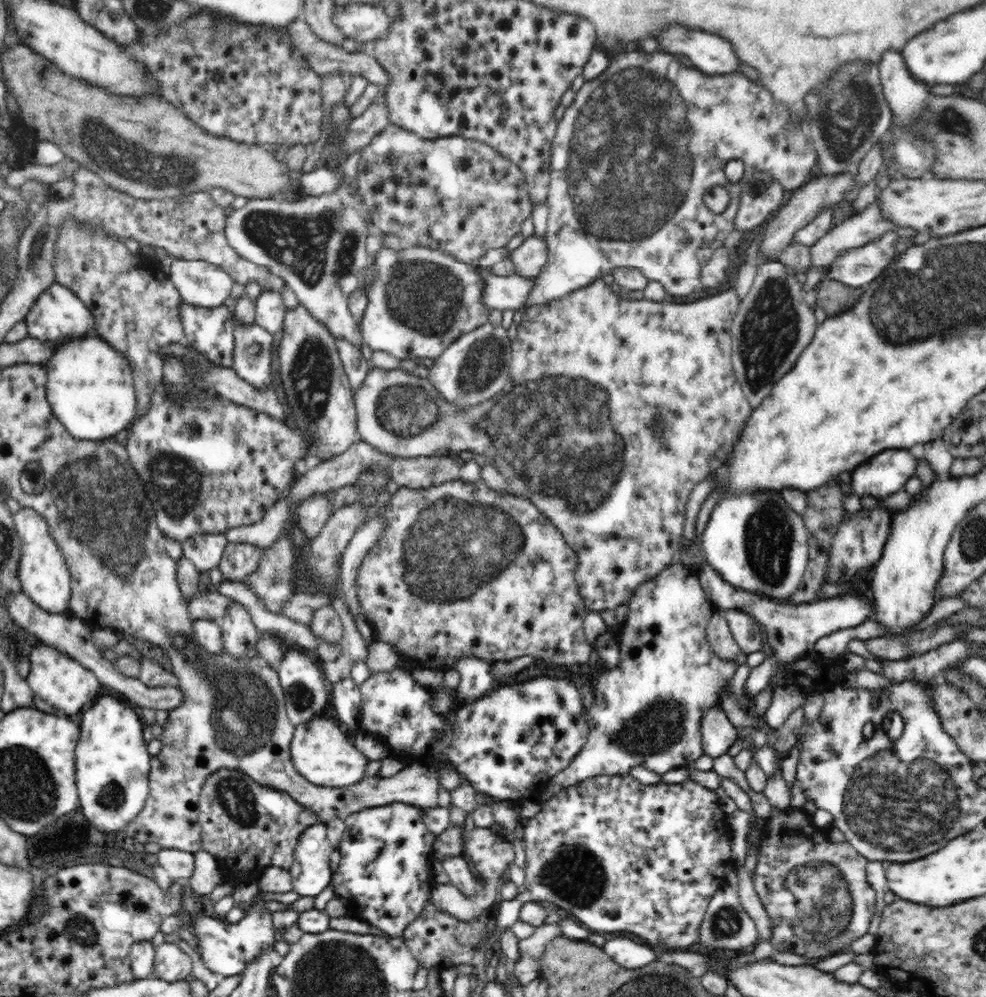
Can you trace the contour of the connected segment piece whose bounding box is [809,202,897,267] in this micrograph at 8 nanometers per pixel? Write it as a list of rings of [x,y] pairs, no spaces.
[[[870,203],[860,212],[850,211],[850,218],[831,228],[816,244],[809,247],[813,266],[826,266],[850,248],[862,246],[888,230],[897,228],[892,221],[882,217],[880,205]]]

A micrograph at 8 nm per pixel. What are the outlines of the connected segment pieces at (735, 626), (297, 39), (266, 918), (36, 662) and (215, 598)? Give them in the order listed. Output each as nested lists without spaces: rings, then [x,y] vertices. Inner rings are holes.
[[[742,610],[721,611],[740,651],[745,655],[760,652],[766,641],[764,626],[752,614]]]
[[[298,18],[292,21],[290,25],[285,27],[286,33],[292,38],[292,45],[296,49],[300,50],[302,55],[306,56],[310,67],[321,77],[324,76],[362,76],[366,78],[368,83],[378,83],[388,84],[389,79],[387,74],[382,72],[381,67],[378,62],[372,58],[372,56],[365,53],[350,53],[346,52],[341,46],[334,45],[330,42],[324,42],[320,38],[313,34],[310,25],[303,18]]]
[[[262,900],[254,904],[253,912],[234,924],[214,915],[207,915],[205,907],[191,917],[190,930],[197,939],[195,948],[200,959],[206,964],[206,968],[220,979],[240,975],[246,964],[260,955],[262,948],[272,947],[276,942],[271,912],[264,907]]]
[[[44,642],[33,643],[33,645],[34,648],[29,656],[29,662],[31,662],[29,673],[26,678],[32,692],[54,708],[64,710],[66,716],[78,719],[82,708],[98,696],[101,685],[98,677],[90,669],[61,653],[52,645],[46,645]]]
[[[216,590],[203,594],[198,592],[190,602],[187,602],[187,609],[194,619],[220,622],[226,614],[227,608],[234,603],[238,602],[220,592],[216,592]]]

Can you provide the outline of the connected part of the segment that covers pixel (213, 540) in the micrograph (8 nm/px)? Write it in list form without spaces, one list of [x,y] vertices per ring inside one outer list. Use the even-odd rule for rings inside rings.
[[[198,534],[192,538],[184,539],[181,544],[184,557],[198,569],[198,572],[208,572],[213,568],[219,568],[220,561],[228,546],[226,535],[222,534]]]

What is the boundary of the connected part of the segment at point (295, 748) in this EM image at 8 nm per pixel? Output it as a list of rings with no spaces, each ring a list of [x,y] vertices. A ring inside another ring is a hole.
[[[314,718],[304,725],[295,727],[293,740],[291,742],[292,763],[295,763],[296,771],[308,779],[310,783],[330,788],[346,788],[348,785],[356,784],[358,781],[368,778],[366,768],[369,758],[366,758],[353,744],[348,733],[342,732],[331,718]]]

